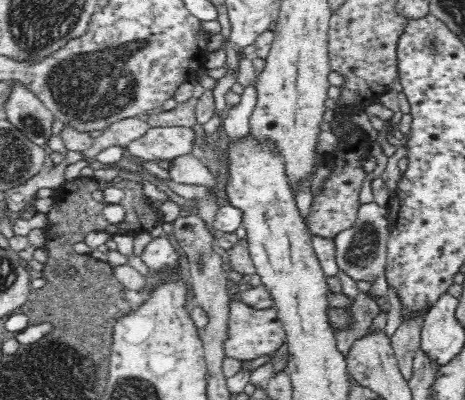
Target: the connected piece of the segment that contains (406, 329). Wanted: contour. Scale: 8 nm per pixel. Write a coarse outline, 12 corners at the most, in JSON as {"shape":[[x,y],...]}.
{"shape":[[423,317],[402,322],[391,336],[399,369],[412,376]]}

